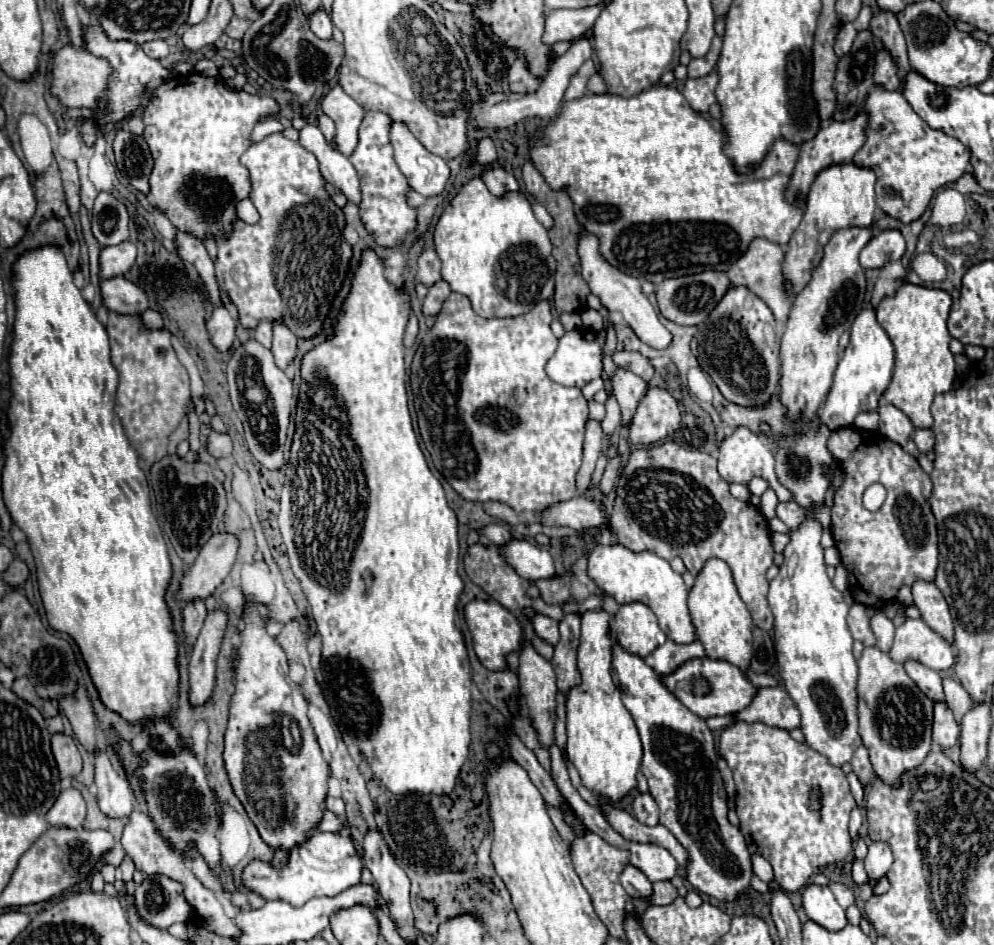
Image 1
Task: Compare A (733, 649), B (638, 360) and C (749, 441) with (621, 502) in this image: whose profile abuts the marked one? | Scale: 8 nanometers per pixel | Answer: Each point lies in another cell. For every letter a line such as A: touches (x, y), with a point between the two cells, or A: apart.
A: touches (734, 584)
B: apart
C: touches (718, 471)

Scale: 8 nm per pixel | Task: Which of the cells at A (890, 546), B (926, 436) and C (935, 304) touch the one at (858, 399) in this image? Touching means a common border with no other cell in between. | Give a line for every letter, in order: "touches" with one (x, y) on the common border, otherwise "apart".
A: touches (843, 427)
B: apart
C: touches (893, 349)

